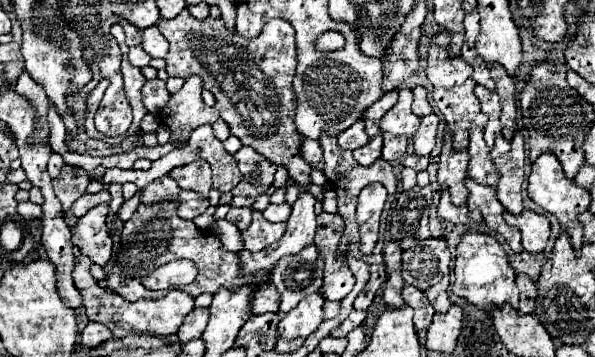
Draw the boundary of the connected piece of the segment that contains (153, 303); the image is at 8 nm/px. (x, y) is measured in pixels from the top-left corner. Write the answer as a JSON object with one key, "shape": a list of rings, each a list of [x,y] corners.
{"shape":[[[81,254],[73,266],[73,284],[77,286],[77,290],[83,296],[85,314],[87,314],[89,322],[99,322],[99,324],[107,326],[115,338],[125,338],[127,334],[135,334],[135,332],[137,334],[171,336],[179,330],[179,326],[183,324],[183,318],[195,308],[193,298],[183,290],[171,290],[159,300],[145,300],[143,298],[137,302],[127,302],[119,294],[115,294],[107,288],[101,288],[97,284],[97,280],[91,276],[89,268],[91,268],[91,260],[87,260],[87,256]]]}

